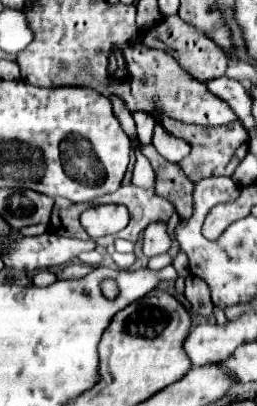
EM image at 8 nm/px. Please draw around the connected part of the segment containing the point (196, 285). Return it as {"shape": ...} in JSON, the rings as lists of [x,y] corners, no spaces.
{"shape":[[[189,275],[185,279],[185,297],[191,301],[191,305],[197,311],[201,311],[203,315],[211,315],[213,303],[211,303],[211,297],[209,297],[209,287],[201,279],[197,279],[193,275]]]}

